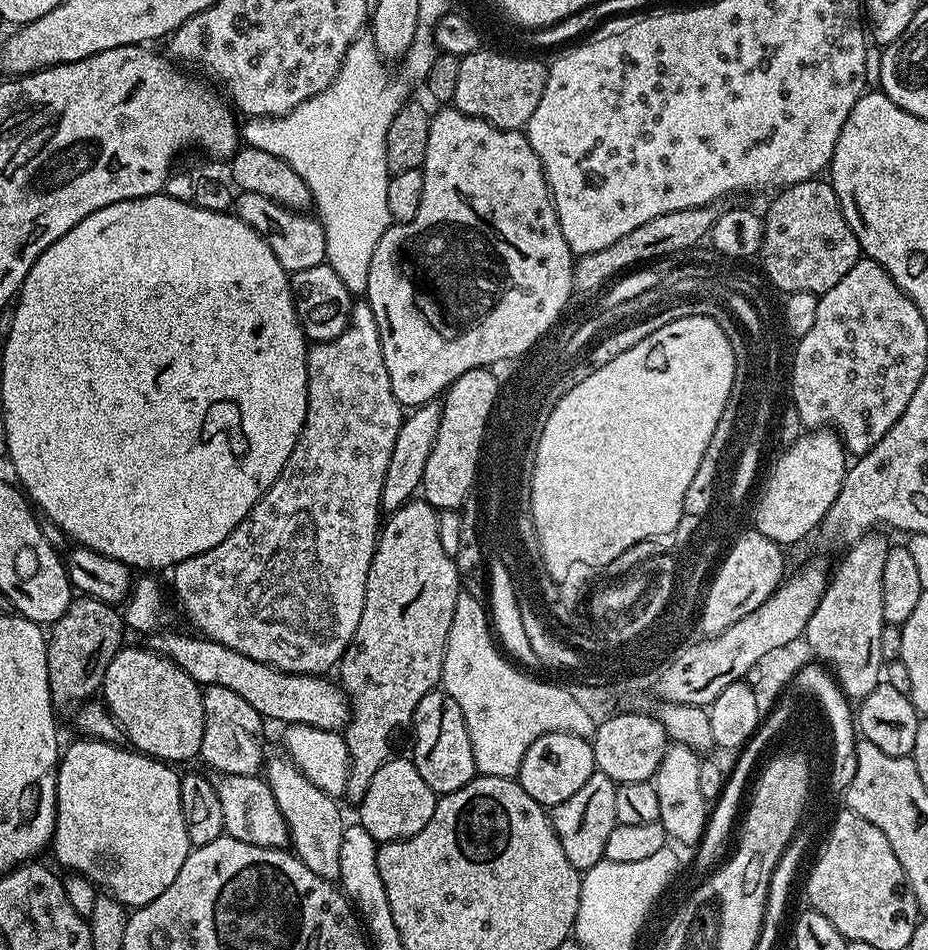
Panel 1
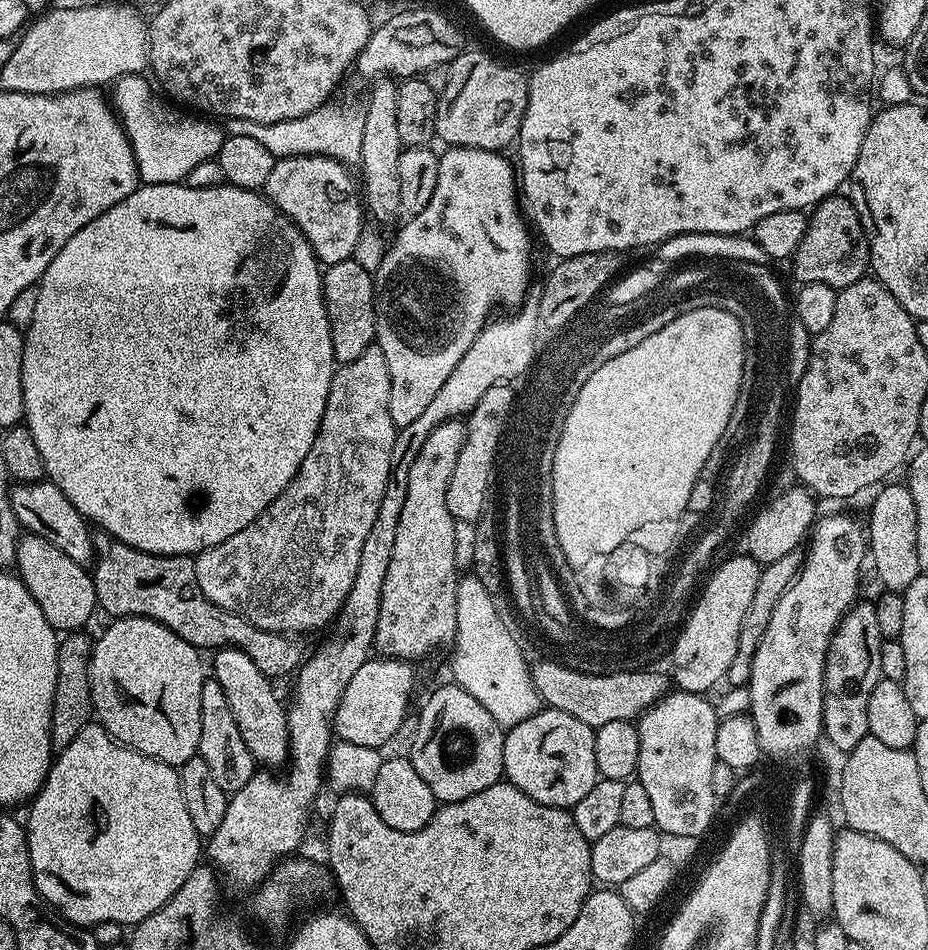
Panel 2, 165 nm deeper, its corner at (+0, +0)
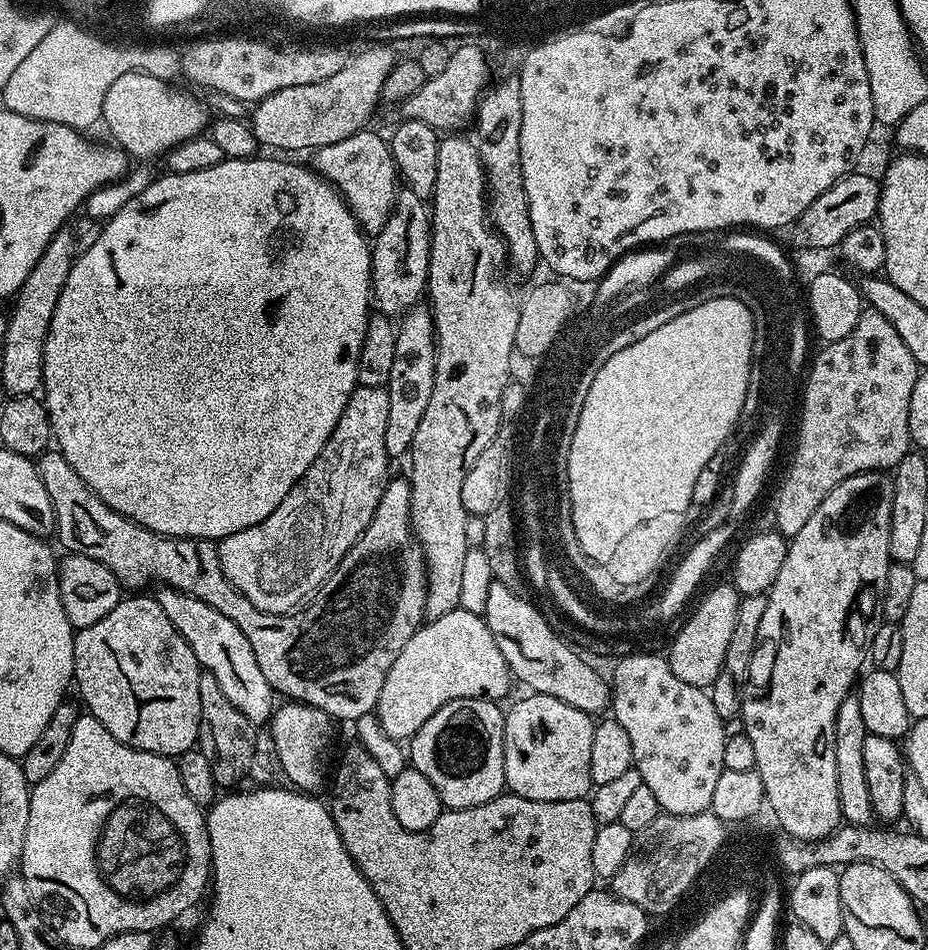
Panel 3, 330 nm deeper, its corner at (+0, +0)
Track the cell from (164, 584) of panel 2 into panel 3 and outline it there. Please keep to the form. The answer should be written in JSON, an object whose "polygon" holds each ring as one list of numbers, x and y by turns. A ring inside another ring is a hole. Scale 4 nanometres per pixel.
{"polygon":[[58,450,44,452,39,457,38,467,40,469,40,477,42,478,42,486,46,486,46,494,50,494,50,502,54,504,54,514,56,515,56,531,54,536,55,539,60,539,60,544,64,547,63,551,65,553,77,552,78,554,86,554,86,558,94,558,94,562,102,562,102,566,106,566,106,570,110,570,110,574,114,574,114,578,118,578,121,589,144,590,147,589,144,587,151,580,157,580,157,585,176,588,180,592,185,592,202,602,206,602,206,606,214,606,214,610,218,610,218,614,226,614,226,618,230,618,230,622,234,622,234,626,238,626,238,630,242,630,242,634,246,634,246,642,250,642,250,646,254,650,254,658,258,658,258,667,262,669,262,674,266,674,266,682,270,682,273,693,280,695,281,692,282,695,288,696,284,698,287,698,289,701,299,702,308,705,309,708,322,710,325,716,331,718,333,721,348,720,348,722,355,722,358,718,369,715,379,705,380,695,382,694,382,682,386,682,386,674,390,674,390,666,394,666,394,658,398,658,402,646,406,646,406,642,410,642,410,638,425,619,424,603,426,602,426,594,428,592,426,565,423,555,418,554,416,537,412,531,412,515,410,514,412,486,407,479,389,479,388,485,384,488,382,498,378,502,378,510,374,510,374,518,370,522,370,526,366,526,366,530,360,535,358,542,354,542,354,546,350,546,350,550,344,555,342,562,338,562,338,566,325,578,323,584,316,589,314,595,303,607,293,611,291,614,281,614,258,610,258,606,254,606,254,602,250,602,250,598,242,595,229,582,226,576,222,574,220,550,213,541,191,540,190,538,182,538,181,536,159,536,157,532,146,530,141,524,135,524,130,518,126,518,122,514,110,510,110,506,106,506,106,502,102,502,102,498,98,498,98,494,94,494,94,490,90,490,90,486,86,486,86,482,82,482,82,478,78,478,78,474,74,474,74,466,70,466,70,462,66,462,66,458]]}

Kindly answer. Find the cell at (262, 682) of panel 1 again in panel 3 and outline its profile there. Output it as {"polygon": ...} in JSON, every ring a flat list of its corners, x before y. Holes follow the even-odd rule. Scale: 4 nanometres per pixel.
{"polygon":[[459,607,450,614,442,614,421,623,410,642,402,646,398,658,394,658,394,666,390,666,390,674,386,674,386,682,382,682,378,719,382,730,386,730,390,738,404,742,451,700,482,696,486,700,499,701,500,696,507,694,511,684,514,684,514,677,509,672,506,658,502,658,502,650,496,645,494,634,483,615]]}

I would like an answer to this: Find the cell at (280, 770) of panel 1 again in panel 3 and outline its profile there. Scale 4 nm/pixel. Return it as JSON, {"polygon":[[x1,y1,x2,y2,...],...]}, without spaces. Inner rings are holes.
{"polygon":[[167,586,161,587,159,591,160,593,155,593,154,599,162,606,162,610,166,610,166,618,174,622,182,638,186,638,201,669,218,678,222,694,226,694,226,698,230,698,230,702,234,702,234,706,238,706,238,710,246,714,253,726,267,725,274,711,274,693,270,682,266,682,266,674,262,674,262,669,258,667,258,658,254,658,250,642,246,642,246,634,242,634,242,630,238,630,238,626,234,626,234,622,230,622,226,614,218,614,214,606,206,606,206,602,190,594]]}

